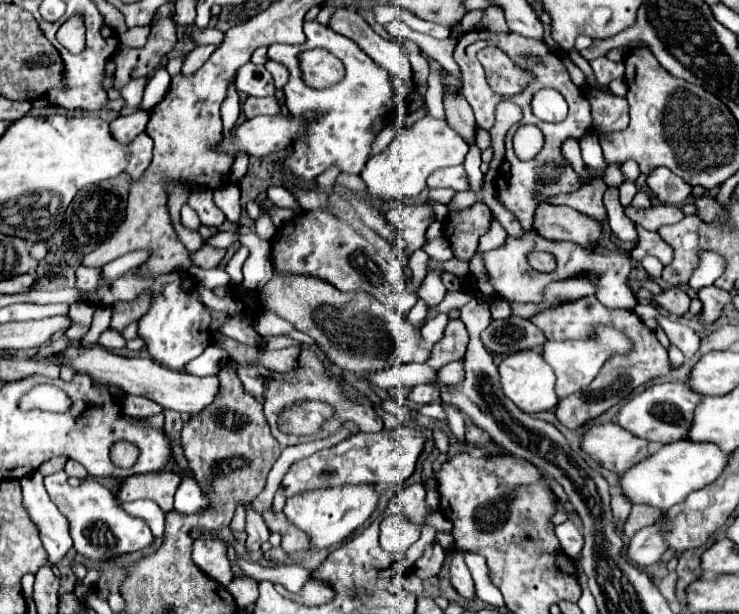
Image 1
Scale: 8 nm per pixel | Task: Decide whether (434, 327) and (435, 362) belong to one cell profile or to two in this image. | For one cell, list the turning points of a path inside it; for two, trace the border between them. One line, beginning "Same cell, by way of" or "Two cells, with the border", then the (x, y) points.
Two cells, with the border (431, 351), (432, 348), (438, 342), (441, 342), (444, 339), (446, 326), (448, 325), (448, 322), (451, 320)

